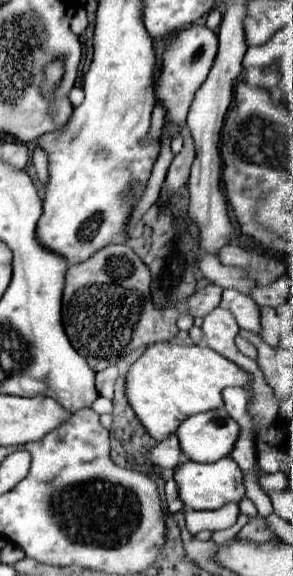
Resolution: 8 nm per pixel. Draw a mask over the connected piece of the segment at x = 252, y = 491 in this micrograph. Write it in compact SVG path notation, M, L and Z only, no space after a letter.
M255 473L244 475L246 496L252 500L259 515L265 518L273 512L273 506L268 495L258 486L257 478L255 477Z

